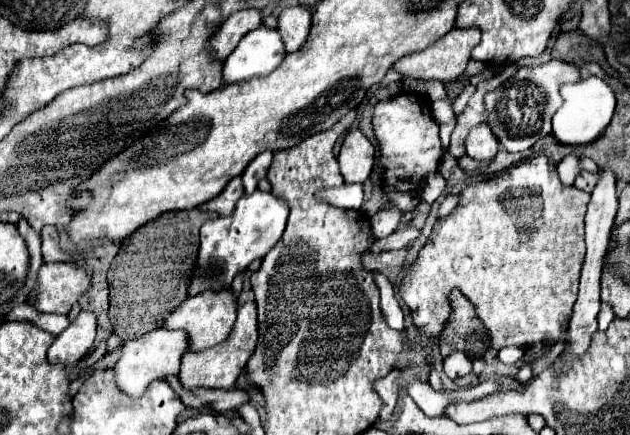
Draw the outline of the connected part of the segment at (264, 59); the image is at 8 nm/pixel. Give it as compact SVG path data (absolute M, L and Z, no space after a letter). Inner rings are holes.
M259 26L245 34L223 64L223 84L239 84L251 78L267 76L285 56L285 46L277 30Z

